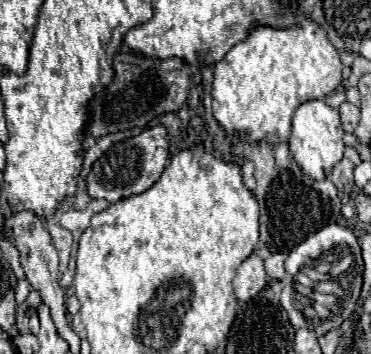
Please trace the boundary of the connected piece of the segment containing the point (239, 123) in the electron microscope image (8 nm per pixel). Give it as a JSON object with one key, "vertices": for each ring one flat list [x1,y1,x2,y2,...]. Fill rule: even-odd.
{"vertices":[[305,17,295,29,253,25,249,35,237,43,215,65,213,115,227,131,243,133,247,141,287,141,295,109,309,99,323,99,343,83,343,63,325,29]]}

